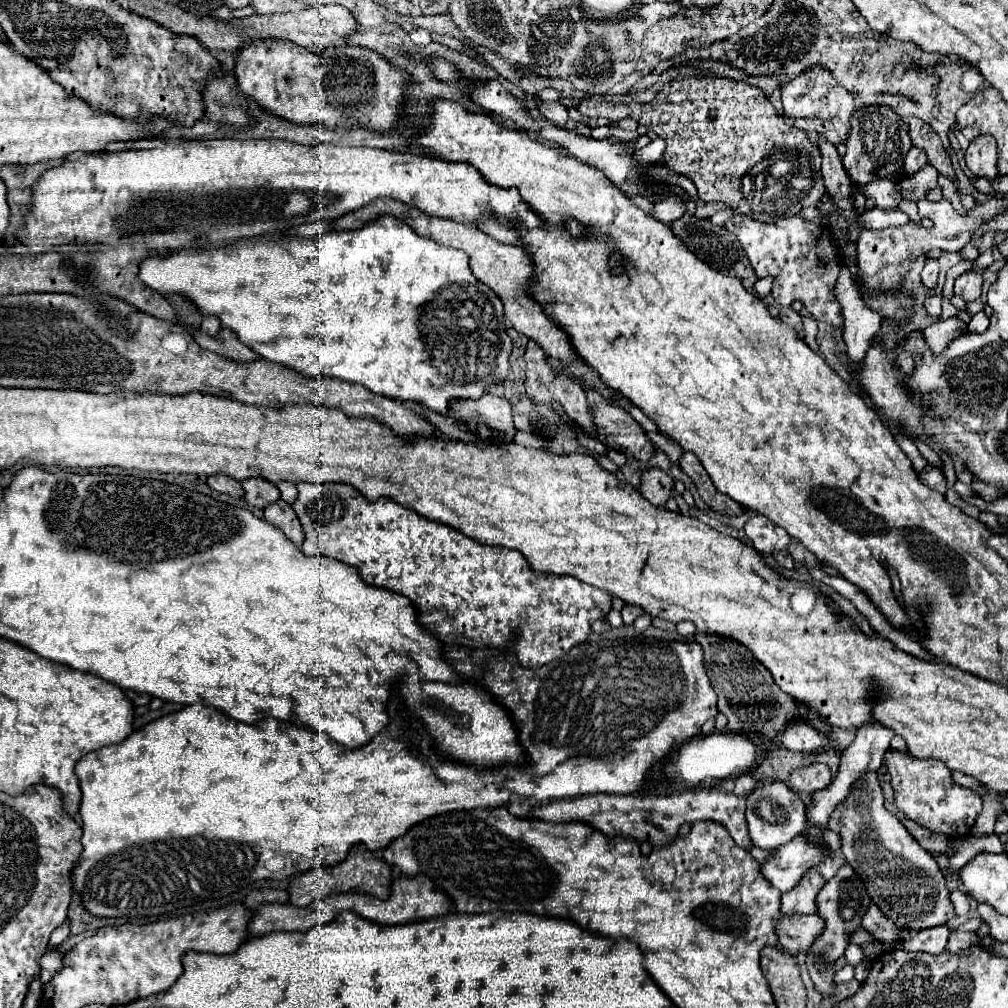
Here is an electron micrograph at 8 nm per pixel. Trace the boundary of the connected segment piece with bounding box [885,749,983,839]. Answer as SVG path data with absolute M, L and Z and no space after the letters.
M889 749L889 753L885 753L885 765L891 775L891 787L895 791L895 805L899 811L933 833L943 833L953 839L969 835L977 815L981 813L983 801L971 789L957 785L951 771L941 761L915 759L909 753Z

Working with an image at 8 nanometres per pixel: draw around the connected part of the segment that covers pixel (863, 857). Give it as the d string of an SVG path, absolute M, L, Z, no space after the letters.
M863 773L859 777L851 795L833 811L829 829L841 835L847 863L865 881L871 901L895 925L909 931L921 931L945 925L955 915L937 861L919 847L899 819L883 807L883 793L875 773Z

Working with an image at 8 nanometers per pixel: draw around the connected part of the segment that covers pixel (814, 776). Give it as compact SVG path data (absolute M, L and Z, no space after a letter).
M811 763L801 769L793 769L789 785L799 793L813 793L831 783L831 769L825 763Z

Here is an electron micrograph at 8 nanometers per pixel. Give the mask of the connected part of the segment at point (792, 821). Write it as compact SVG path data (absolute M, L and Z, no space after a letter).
M775 781L765 787L755 789L747 797L747 825L749 835L755 847L759 849L777 849L789 843L797 833L805 829L805 803L801 801L799 793L795 793L787 783Z

